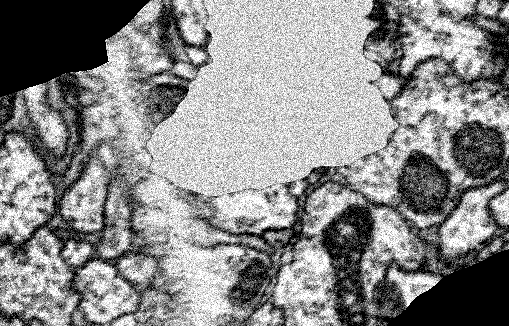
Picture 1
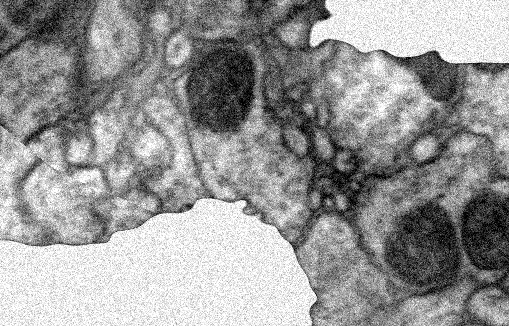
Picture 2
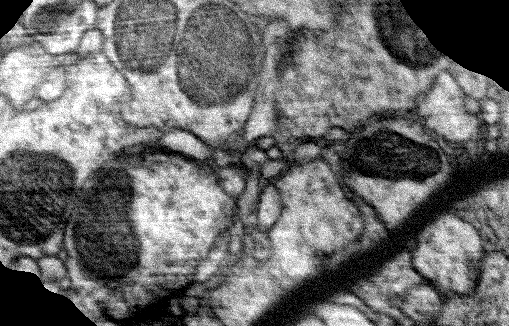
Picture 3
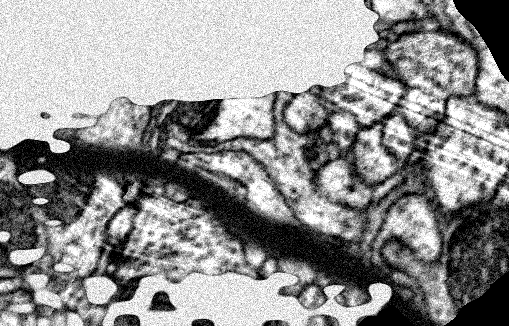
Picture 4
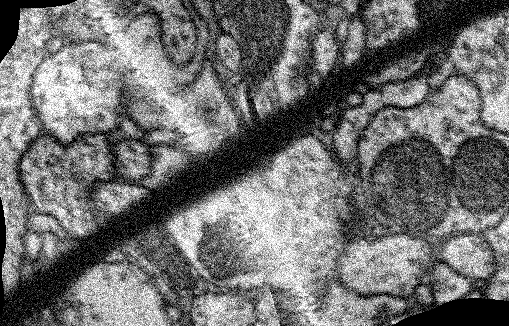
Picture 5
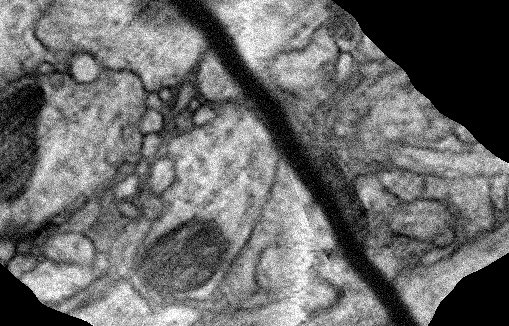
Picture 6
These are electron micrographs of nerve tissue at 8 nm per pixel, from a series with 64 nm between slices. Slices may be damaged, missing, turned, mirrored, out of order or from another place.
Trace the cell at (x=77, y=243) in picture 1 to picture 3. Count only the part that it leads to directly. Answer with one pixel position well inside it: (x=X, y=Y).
(x=422, y=304)

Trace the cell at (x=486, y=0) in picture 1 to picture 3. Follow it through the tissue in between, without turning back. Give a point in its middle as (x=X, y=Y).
(x=53, y=85)

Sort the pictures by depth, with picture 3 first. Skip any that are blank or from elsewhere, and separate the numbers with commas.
3, 5, 4, 2, 6, 1

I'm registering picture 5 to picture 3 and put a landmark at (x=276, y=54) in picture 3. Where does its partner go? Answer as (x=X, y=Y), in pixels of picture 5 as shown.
(x=356, y=213)

